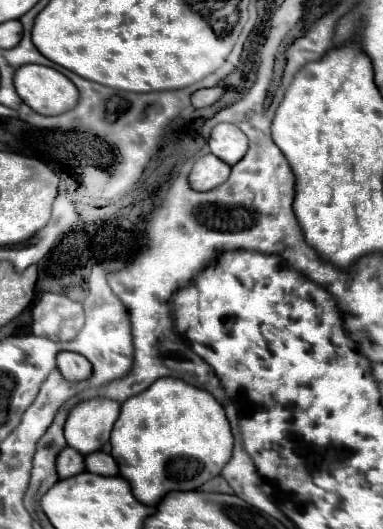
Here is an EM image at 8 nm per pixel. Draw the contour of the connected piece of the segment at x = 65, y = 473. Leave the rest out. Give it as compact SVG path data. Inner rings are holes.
M65 448L59 456L57 456L57 474L61 480L65 478L71 478L71 476L77 476L85 472L85 458L83 454L79 454L77 450L73 448Z

